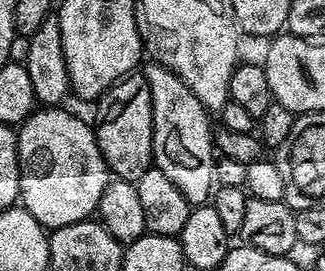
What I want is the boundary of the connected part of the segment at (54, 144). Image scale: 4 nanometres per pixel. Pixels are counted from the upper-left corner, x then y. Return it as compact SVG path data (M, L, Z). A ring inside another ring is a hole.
M45 106L28 116L16 129L19 170L21 171L20 203L47 230L71 226L94 215L109 185L111 173L105 165L103 154L97 145L97 133L77 116L64 112L61 106Z

